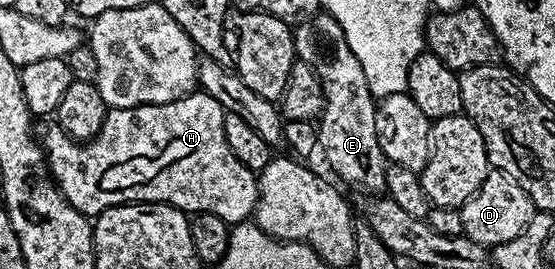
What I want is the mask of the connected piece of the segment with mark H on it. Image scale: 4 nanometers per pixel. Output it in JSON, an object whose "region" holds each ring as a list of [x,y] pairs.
{"region":[[[192,90],[186,96],[182,96],[179,100],[173,102],[165,102],[164,104],[142,104],[141,106],[133,106],[132,108],[113,108],[107,113],[103,125],[98,133],[92,136],[86,142],[72,140],[58,124],[51,122],[41,135],[41,147],[43,155],[47,161],[47,170],[51,173],[51,178],[55,185],[61,190],[61,194],[69,202],[69,206],[73,206],[79,213],[88,218],[94,218],[99,213],[104,212],[106,208],[112,208],[118,204],[134,204],[136,202],[146,202],[148,204],[171,204],[181,212],[194,214],[197,212],[208,212],[209,214],[217,214],[217,218],[221,218],[227,224],[232,226],[246,221],[248,217],[254,213],[255,203],[259,197],[259,181],[256,173],[251,172],[241,162],[237,162],[237,158],[233,158],[233,150],[229,150],[229,142],[225,142],[225,126],[223,125],[223,108],[217,102],[217,98],[213,98],[207,92],[202,90]]]}

